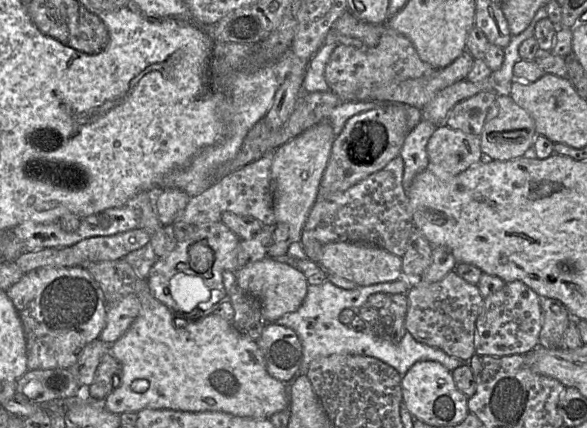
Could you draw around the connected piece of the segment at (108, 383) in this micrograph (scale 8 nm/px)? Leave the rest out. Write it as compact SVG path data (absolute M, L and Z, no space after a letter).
M111 352L106 353L96 370L93 382L83 388L85 394L97 400L104 400L116 387L121 379L121 366Z

